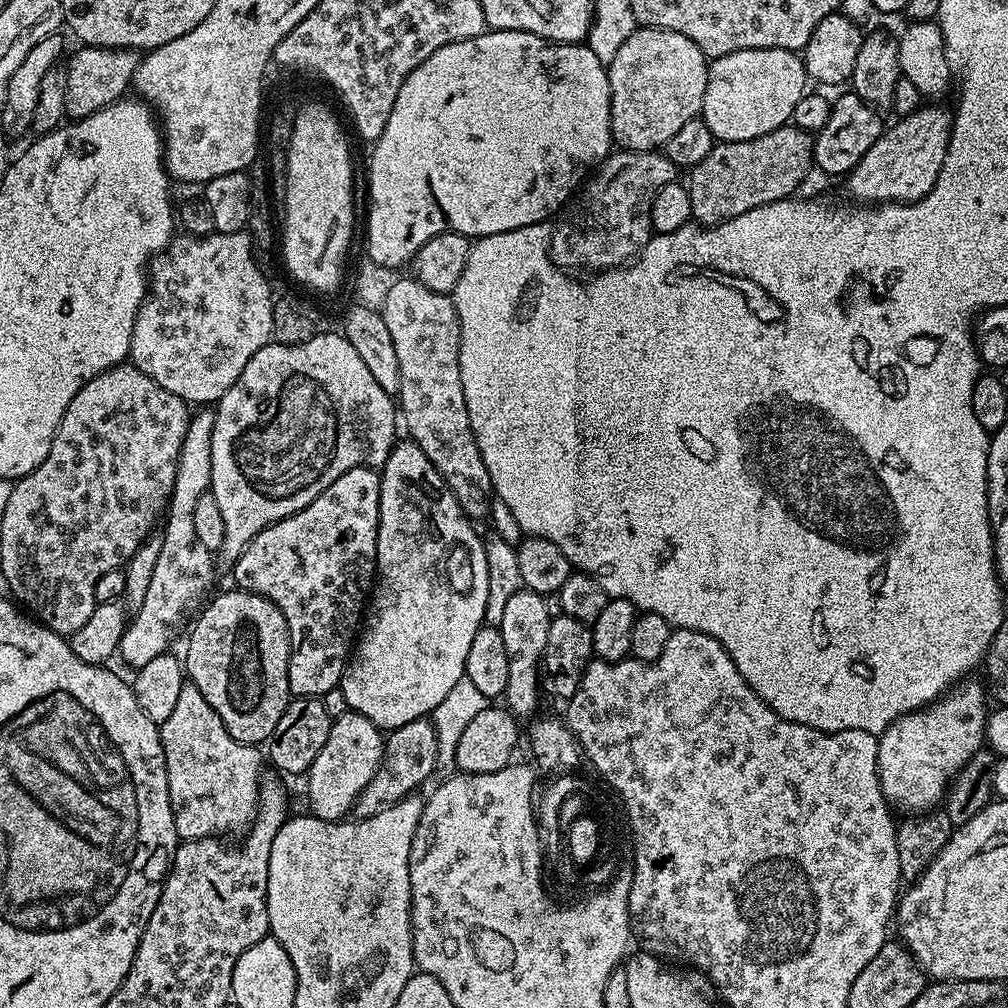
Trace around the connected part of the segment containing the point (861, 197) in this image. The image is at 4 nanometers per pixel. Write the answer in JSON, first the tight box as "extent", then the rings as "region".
{"extent":[846,106,953,206],"region":[[[922,106],[914,114],[899,117],[893,128],[892,125],[885,127],[878,142],[862,154],[862,162],[858,162],[846,177],[848,192],[856,199],[853,201],[864,206],[911,204],[930,194],[934,182],[938,182],[952,137],[953,113],[936,107],[940,106]]]}

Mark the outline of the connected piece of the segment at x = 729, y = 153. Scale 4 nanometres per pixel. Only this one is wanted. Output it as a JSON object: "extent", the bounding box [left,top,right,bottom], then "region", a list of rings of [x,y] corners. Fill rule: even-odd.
{"extent":[687,126,813,226],"region":[[[795,126],[770,130],[770,134],[742,142],[713,143],[710,154],[687,173],[692,220],[700,226],[721,224],[738,214],[746,214],[746,210],[789,199],[804,175],[813,171],[813,143],[809,133]]]}

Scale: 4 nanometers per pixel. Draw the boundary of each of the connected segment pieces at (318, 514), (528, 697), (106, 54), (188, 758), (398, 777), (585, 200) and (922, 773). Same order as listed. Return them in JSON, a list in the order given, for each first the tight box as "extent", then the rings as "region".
[{"extent":[231,468,379,698],"region":[[[374,468],[346,470],[346,474],[342,474],[334,482],[330,482],[330,486],[326,486],[326,490],[322,490],[322,494],[318,494],[318,498],[314,498],[314,502],[310,502],[302,510],[298,510],[292,516],[282,518],[278,523],[271,524],[268,528],[262,529],[262,531],[248,543],[248,547],[244,549],[244,553],[240,555],[238,562],[231,569],[232,576],[236,579],[235,587],[237,589],[264,596],[270,602],[274,602],[274,606],[278,606],[278,610],[282,610],[282,614],[286,618],[288,637],[290,638],[290,646],[292,647],[292,653],[288,659],[288,681],[290,682],[290,690],[292,691],[293,697],[323,698],[331,688],[339,685],[342,674],[344,673],[344,668],[350,659],[350,653],[353,651],[354,641],[358,636],[358,629],[362,624],[362,617],[366,611],[366,601],[369,599],[370,589],[373,587],[374,577],[377,575],[376,543],[378,542],[379,525],[379,471]]]},{"extent":[498,587,552,718],"region":[[[520,587],[511,595],[498,625],[502,642],[506,645],[506,690],[502,700],[509,712],[517,718],[528,716],[536,708],[540,688],[536,683],[542,680],[542,661],[546,650],[546,634],[550,634],[552,616],[546,614],[546,602],[539,592]]]},{"extent":[63,47,142,118],"region":[[[77,47],[72,57],[69,55],[68,69],[63,69],[64,110],[69,117],[79,118],[101,112],[106,106],[121,99],[124,92],[133,87],[136,71],[142,59],[141,53],[134,48],[89,48]]]},{"extent":[158,682,261,841],"region":[[[190,682],[179,691],[170,718],[158,727],[177,837],[185,841],[207,836],[224,838],[227,832],[243,833],[256,816],[261,749],[230,738],[230,730],[222,726],[222,718],[202,698],[202,690]]]},{"extent":[354,719,438,817],"region":[[[431,719],[406,722],[406,726],[393,728],[387,733],[384,742],[384,757],[366,790],[356,800],[354,809],[357,817],[382,814],[382,810],[390,810],[390,806],[399,804],[406,796],[413,795],[416,787],[427,778],[431,772],[437,771],[438,738]]]},{"extent":[550,151,676,270],"region":[[[613,151],[559,213],[556,233],[552,240],[550,236],[552,263],[561,270],[607,270],[627,265],[654,235],[650,222],[654,194],[673,183],[676,175],[676,165],[664,157],[663,151]]]},{"extent":[876,679,986,810],"region":[[[965,679],[927,708],[899,716],[887,730],[879,733],[876,745],[880,789],[893,809],[932,810],[943,801],[953,776],[985,743],[984,696],[986,700],[983,683]]]}]

